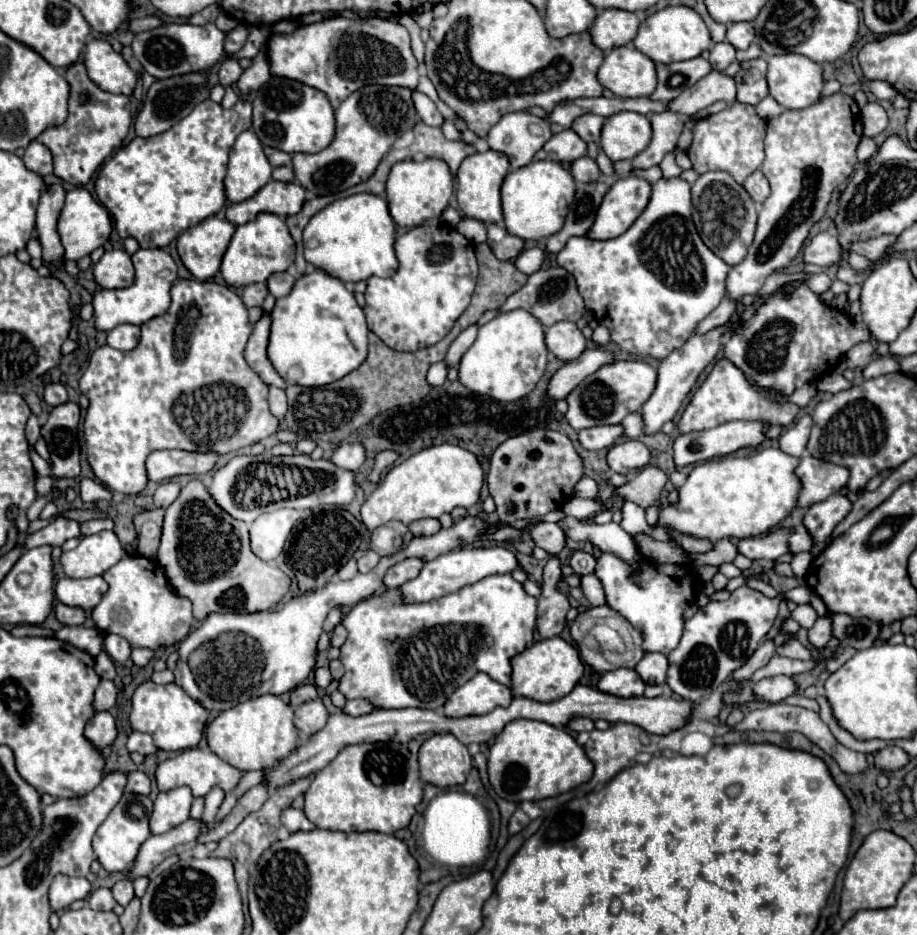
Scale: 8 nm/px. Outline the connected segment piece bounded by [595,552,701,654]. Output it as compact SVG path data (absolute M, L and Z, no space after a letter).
M605 552L597 560L595 574L603 582L607 604L625 616L643 636L641 648L645 652L669 654L681 640L683 634L683 612L689 604L695 602L701 592L701 584L695 574L677 564L659 564L659 562L625 562L617 554Z

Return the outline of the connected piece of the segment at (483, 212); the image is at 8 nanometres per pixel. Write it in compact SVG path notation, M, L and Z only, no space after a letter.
M489 150L483 154L473 154L463 160L459 172L457 172L457 200L465 216L481 220L481 222L503 222L501 214L501 198L499 188L503 184L503 178L509 172L509 158L501 152Z

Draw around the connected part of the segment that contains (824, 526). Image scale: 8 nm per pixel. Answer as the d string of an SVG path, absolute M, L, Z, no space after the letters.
M833 494L823 502L813 504L805 514L805 528L809 530L813 544L823 548L827 536L833 532L833 528L851 512L851 502L845 494Z

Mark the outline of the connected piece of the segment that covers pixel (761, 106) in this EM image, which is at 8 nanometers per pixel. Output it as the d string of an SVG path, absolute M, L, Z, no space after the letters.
M767 96L756 106L757 113L759 116L765 120L771 120L773 116L779 116L785 108L783 106L779 106L777 102L775 102L775 98L773 96Z

